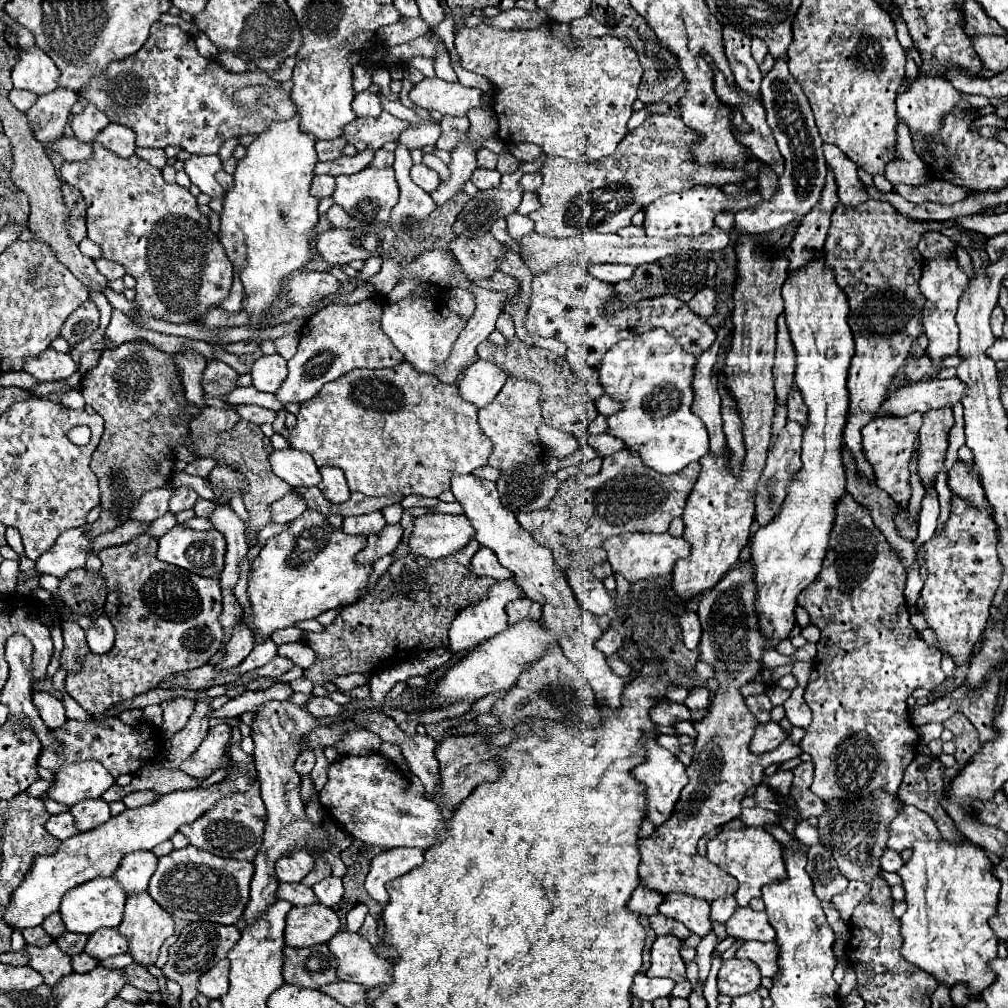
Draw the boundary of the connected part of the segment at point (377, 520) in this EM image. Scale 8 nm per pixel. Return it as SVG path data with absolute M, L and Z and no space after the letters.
M373 511L373 513L367 513L367 515L357 515L357 517L343 519L343 531L347 535L369 537L369 535L375 535L375 533L383 531L385 525L387 523L385 523L381 511Z

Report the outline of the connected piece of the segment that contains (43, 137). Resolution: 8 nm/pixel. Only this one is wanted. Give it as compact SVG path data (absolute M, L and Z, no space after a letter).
M57 87L53 93L39 97L37 103L27 111L27 119L31 121L33 133L43 143L47 153L51 153L47 145L53 143L57 137L65 135L63 129L67 125L71 107L77 103L77 99L79 95L75 91Z

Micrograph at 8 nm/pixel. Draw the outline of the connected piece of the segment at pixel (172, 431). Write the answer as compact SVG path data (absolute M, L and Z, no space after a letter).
M129 341L115 349L103 351L97 367L89 369L83 375L81 393L83 393L87 405L91 405L105 419L105 433L103 433L97 449L93 453L93 459L91 459L91 469L95 475L99 475L101 515L93 525L81 525L79 529L63 531L63 535L59 535L55 545L37 559L37 573L47 573L47 575L61 579L63 575L67 575L67 571L85 567L87 553L91 551L91 541L95 537L99 537L101 533L113 531L119 525L127 523L131 519L131 511L135 509L135 505L139 503L143 493L169 483L169 479L173 475L173 465L175 465L173 449L175 449L175 445L185 445L187 425L189 425L189 419L183 413L185 405L187 405L183 391L185 389L183 389L183 383L179 377L179 369L175 367L173 355L157 349L155 345L151 345L147 341Z

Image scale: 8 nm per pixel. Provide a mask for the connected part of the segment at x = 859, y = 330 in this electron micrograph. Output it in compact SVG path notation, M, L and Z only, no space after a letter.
M865 201L857 207L837 203L825 241L825 261L849 299L849 327L855 337L855 355L847 377L851 419L847 419L843 441L855 455L859 471L873 483L875 477L871 475L871 465L863 459L861 451L861 427L877 415L895 373L909 355L913 339L921 335L923 295L917 283L923 257L917 251L917 243L923 233L923 223L899 215L891 203Z

